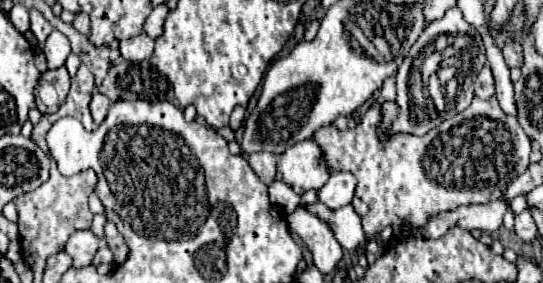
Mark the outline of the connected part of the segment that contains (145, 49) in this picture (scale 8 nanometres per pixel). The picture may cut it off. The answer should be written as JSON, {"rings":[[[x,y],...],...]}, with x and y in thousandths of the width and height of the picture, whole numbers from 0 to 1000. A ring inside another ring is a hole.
{"rings":[[[258,113],[254,127],[221,148],[221,191],[239,219],[258,219],[276,205],[280,177],[284,177],[284,141],[269,113]]]}

